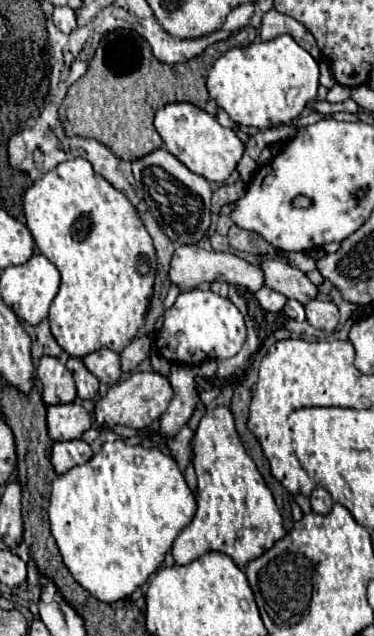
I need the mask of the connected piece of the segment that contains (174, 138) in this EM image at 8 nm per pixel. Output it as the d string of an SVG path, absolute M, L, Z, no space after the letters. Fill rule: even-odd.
M166 104L156 112L154 126L164 140L166 150L172 152L188 170L204 176L210 182L226 182L244 154L244 144L236 136L234 128L220 126L214 116L210 116L202 108L196 108L194 104Z

